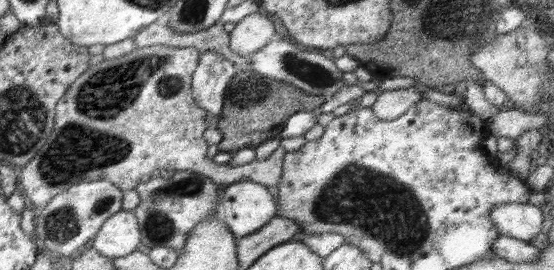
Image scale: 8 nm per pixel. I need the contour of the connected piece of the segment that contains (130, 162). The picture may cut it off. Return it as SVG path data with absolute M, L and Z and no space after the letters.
M157 44L150 45L149 47L135 48L133 51L117 59L112 59L111 61L101 60L103 63L93 65L93 67L89 69L89 73L85 71L85 75L81 75L81 79L77 79L77 83L73 83L73 87L69 87L69 95L65 95L65 99L61 98L61 103L56 103L55 129L52 131L48 141L44 143L43 149L40 150L41 155L37 153L35 155L37 159L33 157L31 161L27 162L23 171L21 171L21 175L19 175L19 185L23 187L20 191L26 197L29 206L34 210L47 206L59 192L64 192L72 185L82 181L106 179L116 184L123 192L133 190L140 183L141 177L149 175L152 171L155 171L155 169L169 169L170 167L175 169L175 171L191 169L191 171L201 172L203 175L208 176L209 179L217 183L222 183L225 186L235 183L239 181L239 179L243 179L243 177L247 177L247 179L251 179L251 181L267 187L277 185L281 179L284 155L286 154L286 151L281 146L263 161L257 161L255 159L250 163L235 167L219 165L212 159L207 159L207 157L205 157L205 153L207 153L207 143L205 143L206 139L203 139L203 131L207 131L210 125L213 127L215 119L209 111L198 105L193 97L193 74L198 66L197 59L199 59L199 50L196 47L169 47L167 45Z

